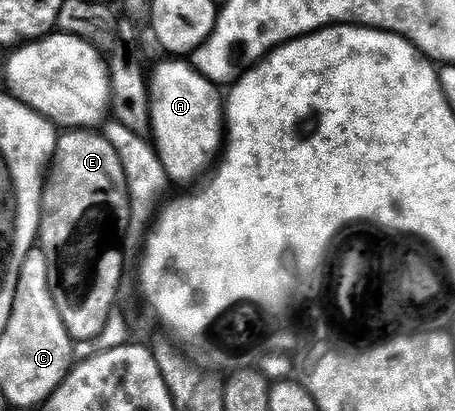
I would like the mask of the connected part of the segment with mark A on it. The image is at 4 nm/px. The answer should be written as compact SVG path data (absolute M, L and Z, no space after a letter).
M166 59L154 69L154 77L149 78L151 127L153 129L152 145L158 150L164 163L164 171L171 182L186 185L194 181L206 168L219 160L224 149L224 97L219 86L213 85L204 75L194 70L186 59Z

